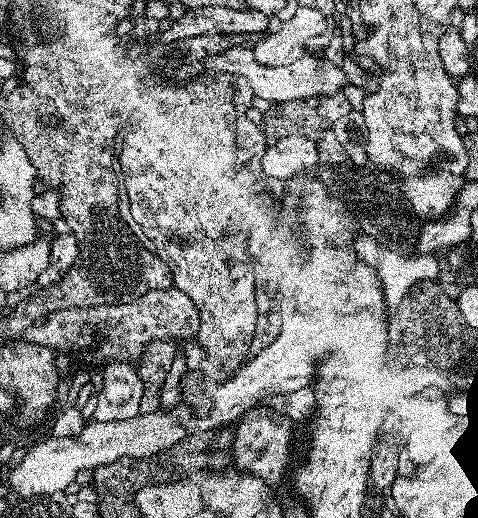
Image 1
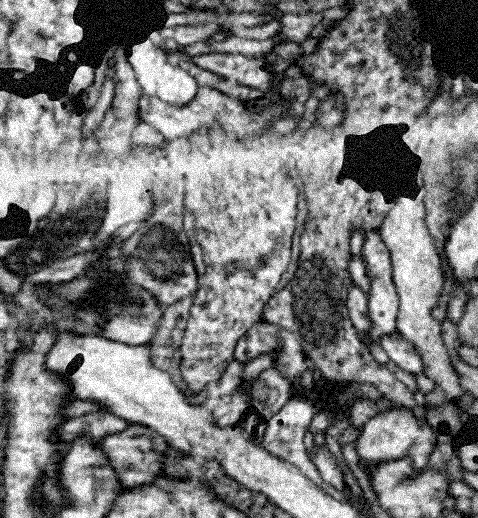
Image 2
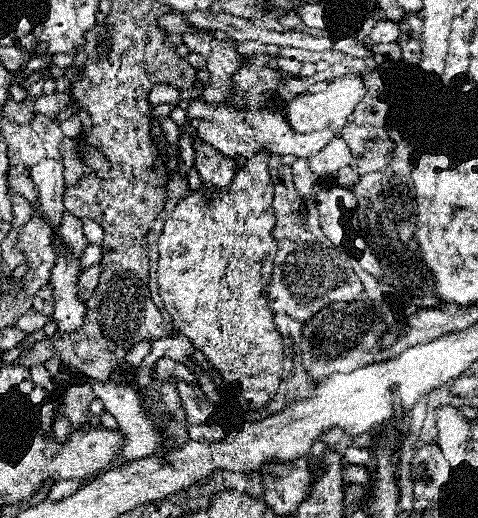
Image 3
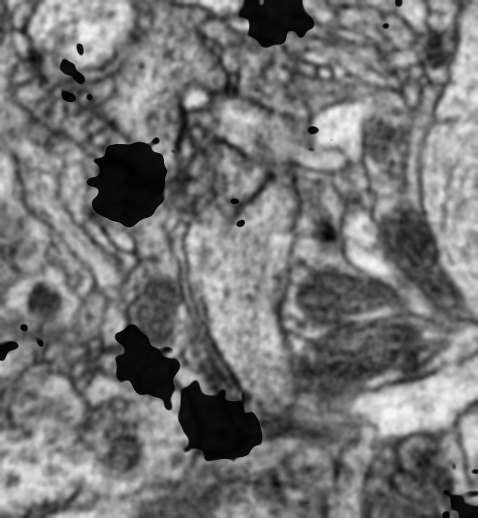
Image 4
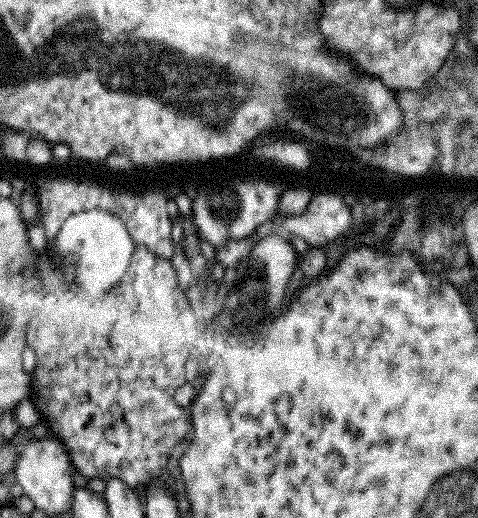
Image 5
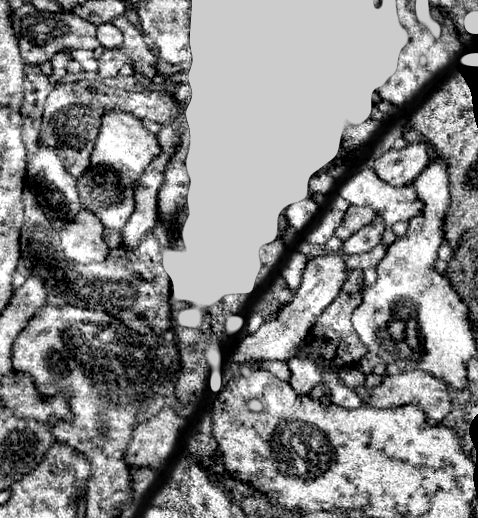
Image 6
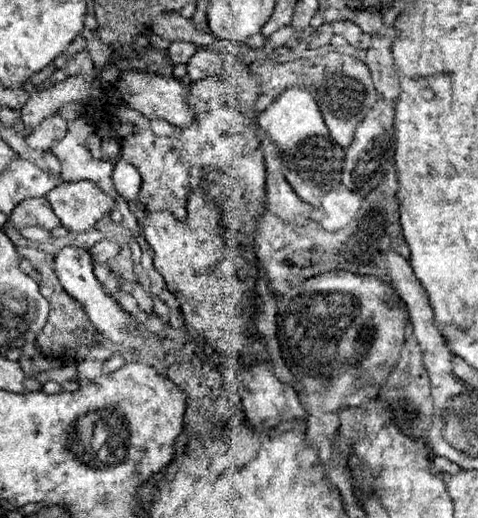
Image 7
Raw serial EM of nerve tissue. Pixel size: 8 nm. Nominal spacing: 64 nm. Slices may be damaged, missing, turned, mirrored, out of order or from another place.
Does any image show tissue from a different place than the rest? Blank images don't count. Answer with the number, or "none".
5

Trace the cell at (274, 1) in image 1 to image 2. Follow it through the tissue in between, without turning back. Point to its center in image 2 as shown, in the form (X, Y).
(188, 36)

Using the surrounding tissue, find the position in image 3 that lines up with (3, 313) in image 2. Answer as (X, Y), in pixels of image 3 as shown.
(439, 361)

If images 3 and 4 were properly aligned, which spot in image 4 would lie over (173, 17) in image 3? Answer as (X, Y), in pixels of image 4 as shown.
(211, 22)

